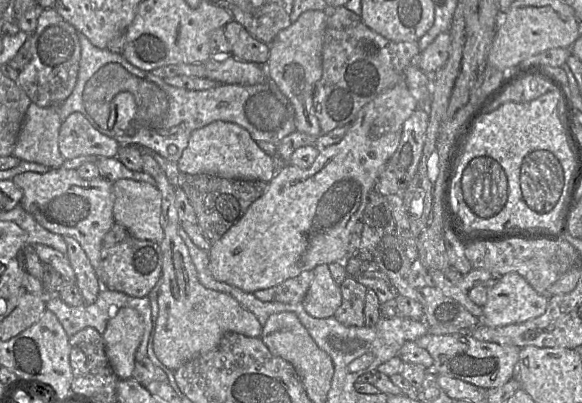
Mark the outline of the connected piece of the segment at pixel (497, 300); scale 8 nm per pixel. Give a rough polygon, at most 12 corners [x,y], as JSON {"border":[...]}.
{"border":[[518,273],[489,288],[480,324],[503,327],[545,313],[548,298]]}

